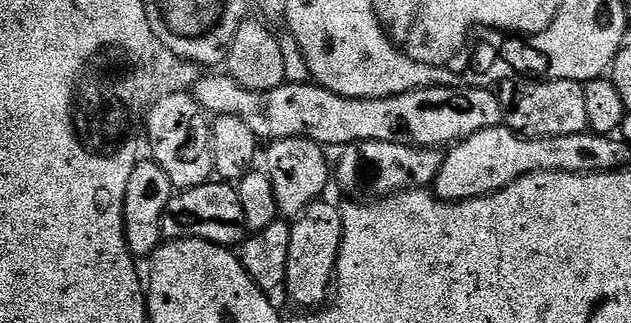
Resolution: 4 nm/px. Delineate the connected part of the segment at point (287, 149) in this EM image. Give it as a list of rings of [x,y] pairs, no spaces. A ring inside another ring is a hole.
[[[280,138],[269,143],[270,146],[265,147],[264,158],[266,154],[266,162],[268,167],[268,173],[272,180],[272,188],[274,189],[274,195],[276,196],[276,204],[278,205],[279,215],[283,219],[293,220],[298,217],[299,214],[308,209],[313,202],[319,201],[323,197],[322,194],[326,190],[326,185],[331,185],[332,182],[332,167],[327,151],[318,142],[313,142],[307,138]]]

